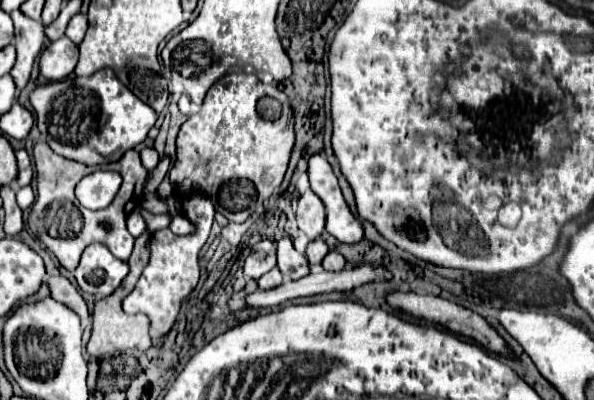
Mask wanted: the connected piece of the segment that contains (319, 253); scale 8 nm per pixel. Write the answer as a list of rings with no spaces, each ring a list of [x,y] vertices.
[[[313,240],[307,246],[307,260],[309,264],[321,264],[321,260],[327,254],[327,244],[323,240]]]

